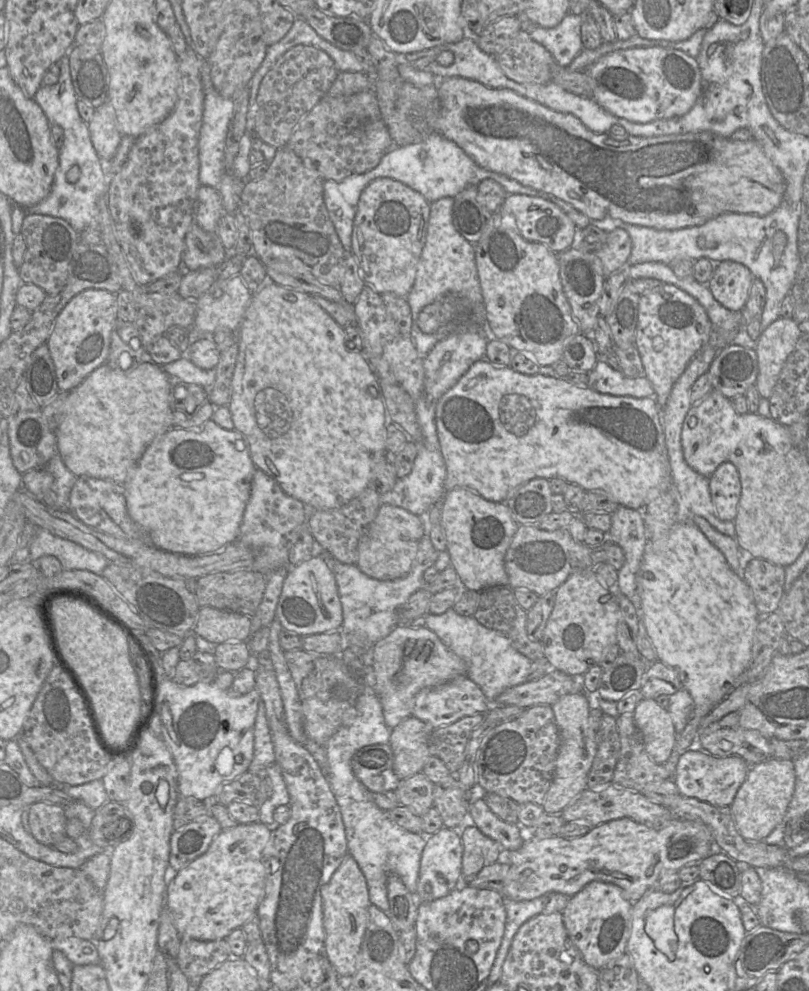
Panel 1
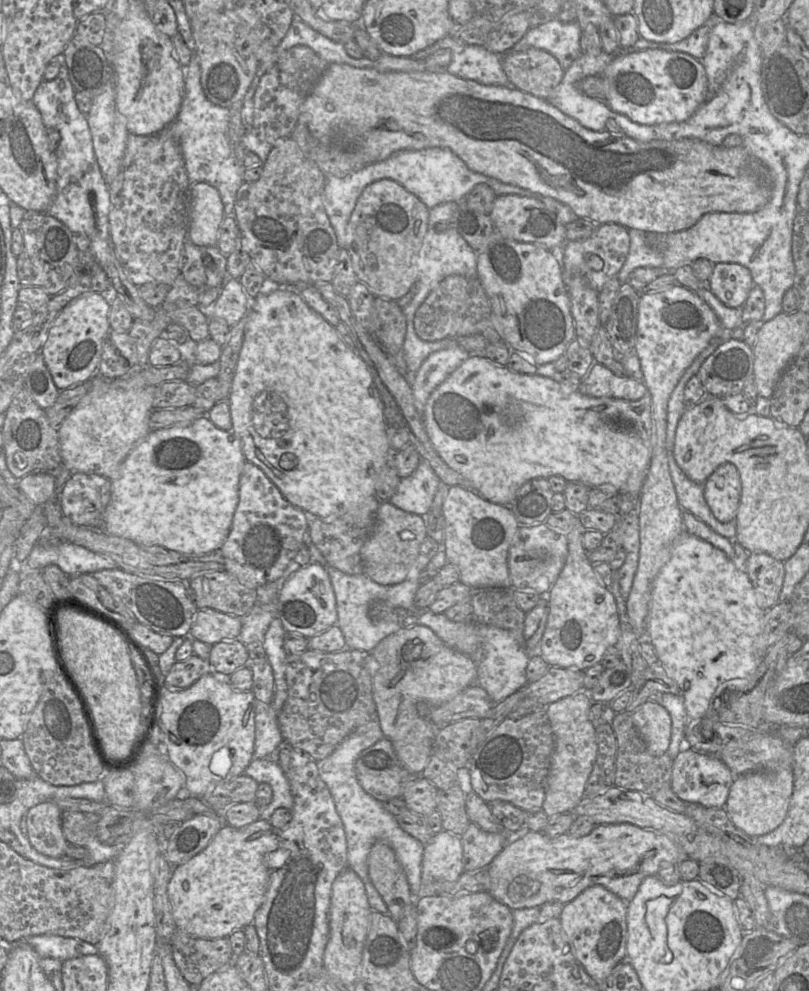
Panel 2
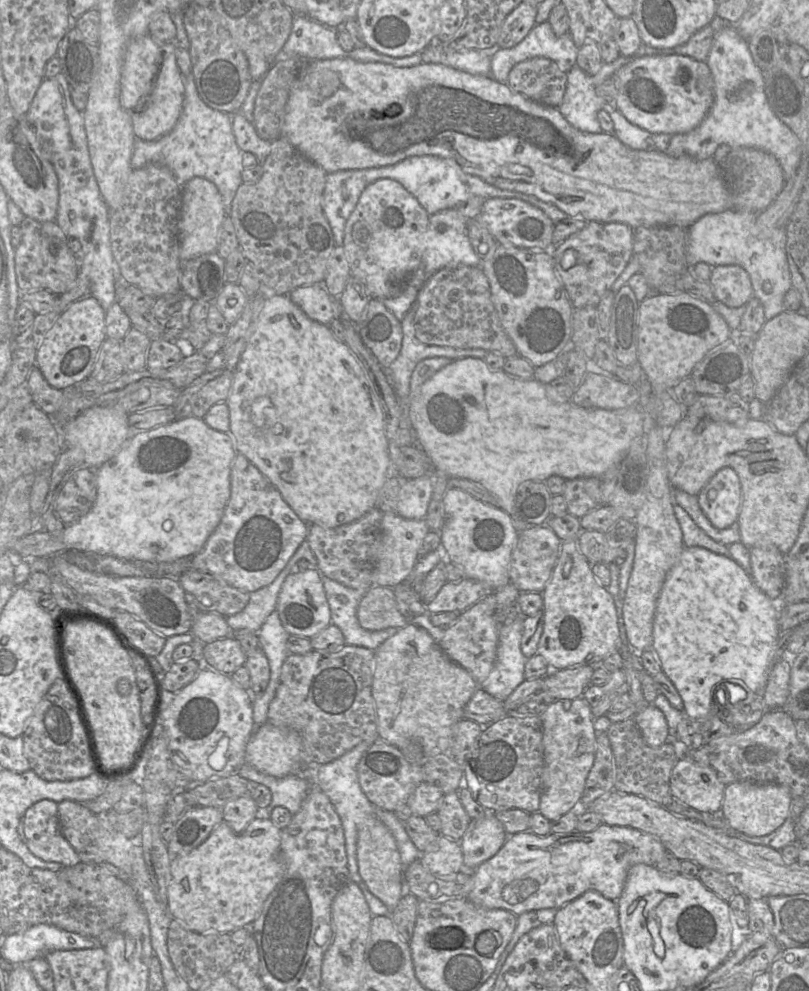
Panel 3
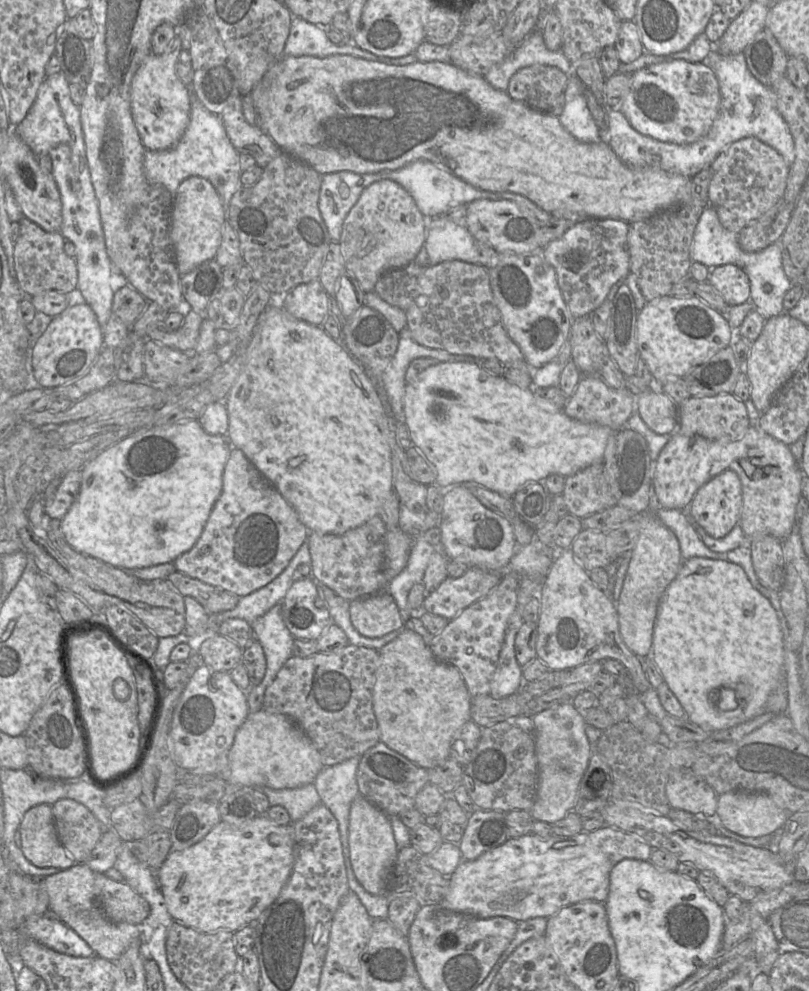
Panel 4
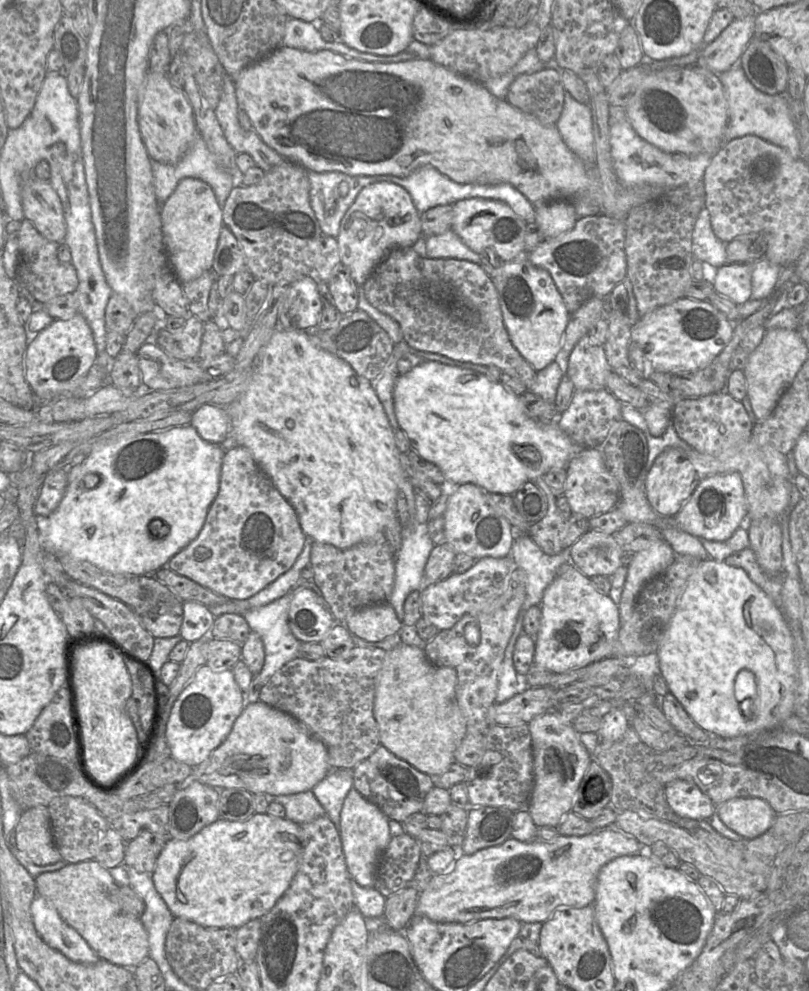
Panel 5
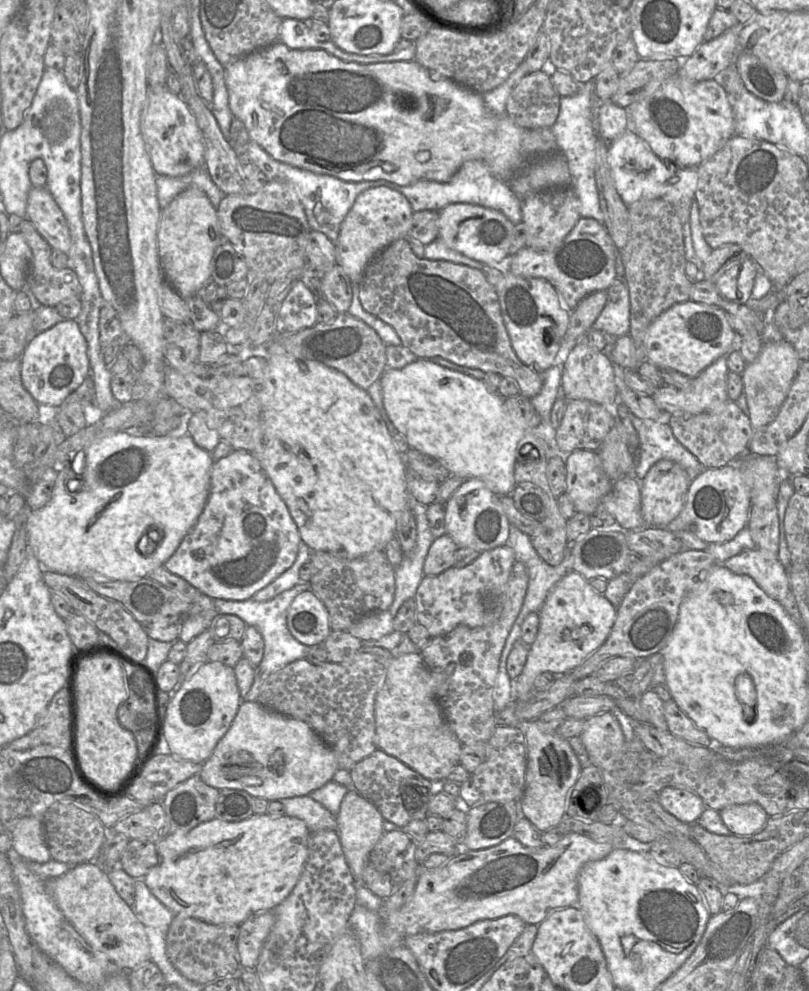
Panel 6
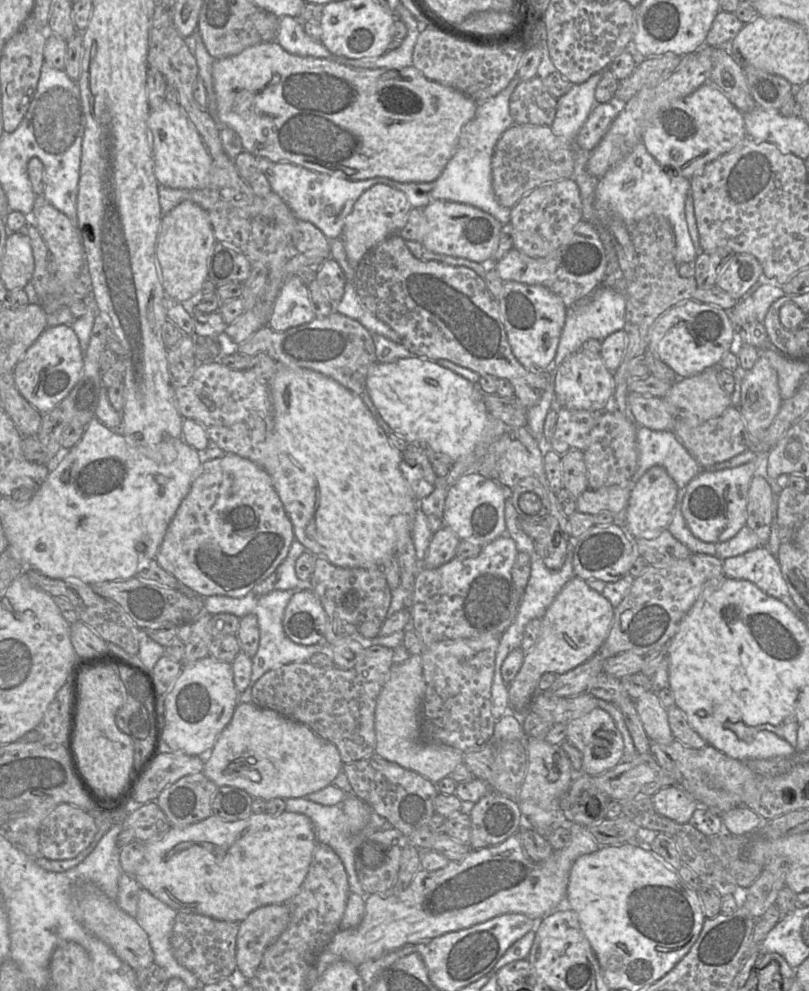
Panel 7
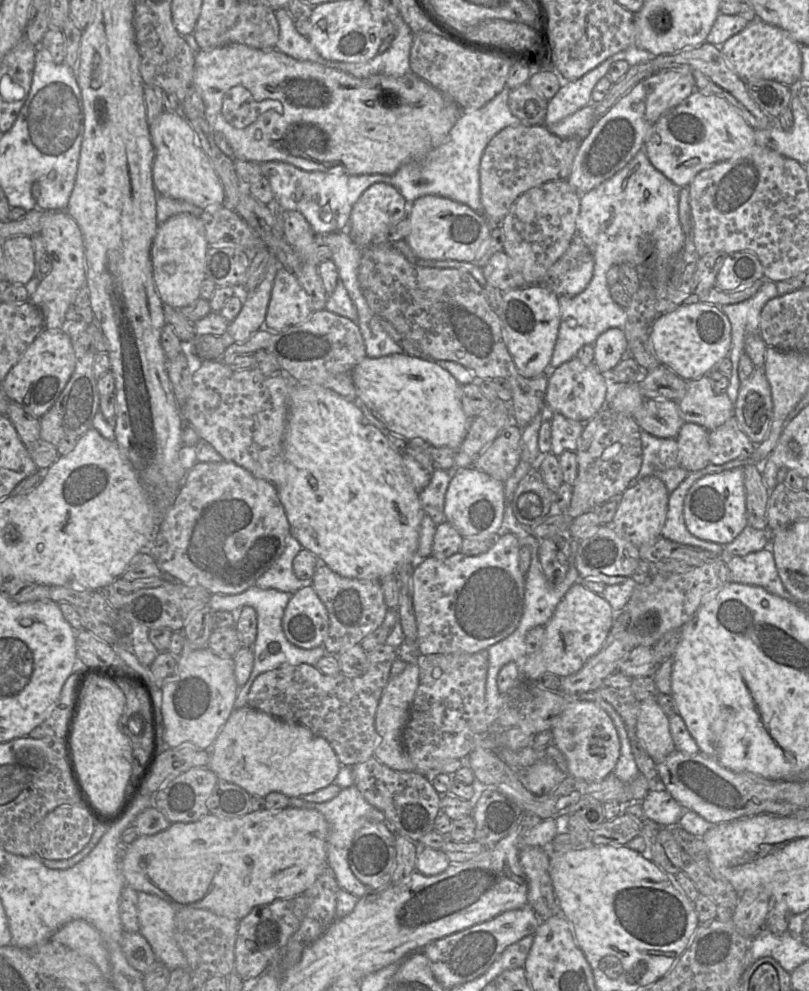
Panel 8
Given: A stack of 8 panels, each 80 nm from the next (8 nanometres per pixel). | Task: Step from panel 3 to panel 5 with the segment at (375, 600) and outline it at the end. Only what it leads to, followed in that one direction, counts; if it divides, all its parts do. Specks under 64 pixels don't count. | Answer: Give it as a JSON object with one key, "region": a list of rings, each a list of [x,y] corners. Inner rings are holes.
{"region":[[[388,601],[349,612],[343,624],[352,635],[368,642],[382,641],[402,628],[402,622]]]}

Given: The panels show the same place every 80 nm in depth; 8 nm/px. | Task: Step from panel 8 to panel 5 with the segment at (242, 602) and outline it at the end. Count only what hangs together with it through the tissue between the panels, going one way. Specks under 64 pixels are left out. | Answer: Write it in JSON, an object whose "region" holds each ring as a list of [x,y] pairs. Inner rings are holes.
{"region":[[[294,586],[293,589],[283,597],[259,608],[251,609],[243,614],[251,631],[256,632],[262,639],[264,646],[264,664],[261,671],[252,678],[246,695],[246,703],[255,703],[259,701],[259,696],[263,686],[270,678],[286,663],[298,657],[300,641],[293,635],[288,624],[288,613],[290,602],[296,591],[303,586]]]}

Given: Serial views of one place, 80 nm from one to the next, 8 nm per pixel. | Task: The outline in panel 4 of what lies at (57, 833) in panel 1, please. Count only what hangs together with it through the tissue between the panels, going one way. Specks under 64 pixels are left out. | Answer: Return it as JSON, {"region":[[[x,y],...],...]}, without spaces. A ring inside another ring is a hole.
{"region":[[[42,803],[30,808],[19,826],[21,850],[35,866],[68,869],[76,864],[59,841],[52,805]]]}

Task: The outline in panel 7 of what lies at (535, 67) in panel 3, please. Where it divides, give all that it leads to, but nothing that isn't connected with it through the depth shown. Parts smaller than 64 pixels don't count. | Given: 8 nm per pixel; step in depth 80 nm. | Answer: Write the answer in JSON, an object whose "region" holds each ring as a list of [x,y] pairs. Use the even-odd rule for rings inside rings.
{"region":[[[539,76],[521,81],[510,96],[509,111],[514,124],[550,127],[556,110],[557,99],[547,91]]]}

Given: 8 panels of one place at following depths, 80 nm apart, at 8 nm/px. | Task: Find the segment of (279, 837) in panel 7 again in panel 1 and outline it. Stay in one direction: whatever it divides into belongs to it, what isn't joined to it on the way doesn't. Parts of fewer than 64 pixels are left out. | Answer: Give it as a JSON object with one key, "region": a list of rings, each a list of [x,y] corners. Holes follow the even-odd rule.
{"region":[[[260,821],[222,830],[208,850],[176,873],[167,885],[166,907],[181,938],[225,940],[254,914],[266,884],[264,852],[272,829]]]}

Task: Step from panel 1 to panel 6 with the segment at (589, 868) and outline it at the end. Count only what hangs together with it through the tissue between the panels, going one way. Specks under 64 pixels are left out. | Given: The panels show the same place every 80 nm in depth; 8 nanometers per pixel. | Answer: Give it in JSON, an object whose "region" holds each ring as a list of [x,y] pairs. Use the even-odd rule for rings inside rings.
{"region":[[[570,832],[554,846],[526,847],[511,836],[500,844],[486,849],[462,849],[450,857],[442,867],[425,869],[420,865],[415,890],[409,900],[400,909],[383,910],[380,914],[390,928],[404,937],[419,933],[458,930],[478,921],[497,919],[506,915],[518,916],[527,925],[538,925],[556,910],[577,906],[578,876],[582,867],[589,862],[605,858],[614,848],[611,843],[595,842],[586,836]]]}

